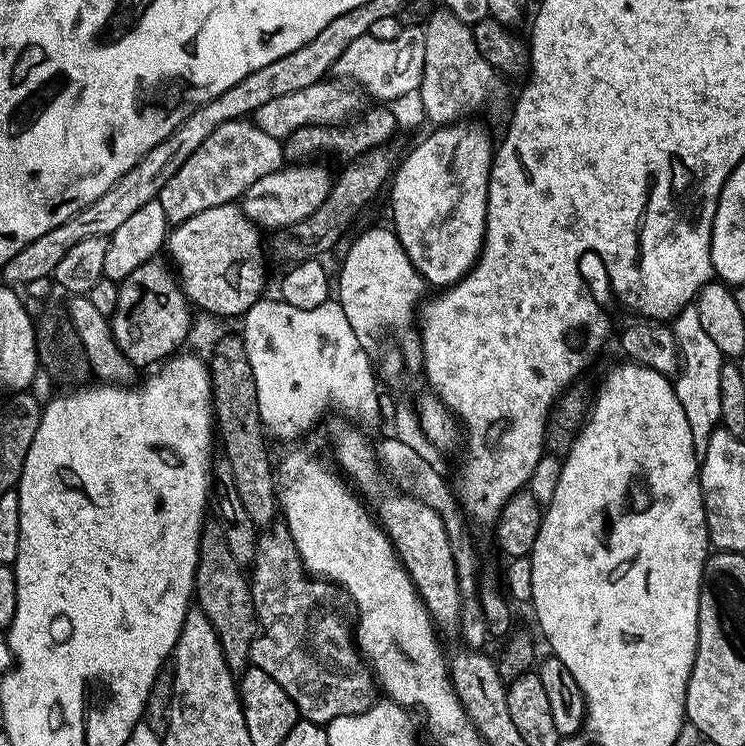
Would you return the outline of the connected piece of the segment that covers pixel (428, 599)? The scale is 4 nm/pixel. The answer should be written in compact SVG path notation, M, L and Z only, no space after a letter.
M399 490L391 491L378 498L378 523L392 539L400 561L432 615L432 623L437 629L444 631L445 628L455 633L460 627L464 599L458 586L454 550L450 550L450 538L446 538L446 526L442 526L442 518L438 518L438 514L420 499Z

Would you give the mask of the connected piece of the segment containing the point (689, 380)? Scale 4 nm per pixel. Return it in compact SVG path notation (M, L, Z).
M694 304L684 307L679 312L673 319L671 330L675 334L681 359L674 380L674 390L678 394L680 408L685 411L689 439L694 442L697 457L702 458L706 447L709 446L710 434L719 425L721 418L720 374L724 357L718 346L711 340L710 334L703 329Z

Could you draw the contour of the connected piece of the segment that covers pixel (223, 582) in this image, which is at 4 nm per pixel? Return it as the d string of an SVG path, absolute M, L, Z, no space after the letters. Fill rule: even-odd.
M216 522L209 523L200 537L200 561L196 567L194 600L199 611L206 614L210 626L214 626L218 634L218 642L222 646L228 669L234 674L243 673L249 667L252 639L258 631L256 601L252 599L252 585L245 569L238 558L230 554L224 529Z

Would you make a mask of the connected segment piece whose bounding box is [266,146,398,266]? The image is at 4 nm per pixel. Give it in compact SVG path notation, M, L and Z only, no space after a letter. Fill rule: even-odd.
M391 147L371 148L368 152L364 152L361 156L355 157L332 181L332 189L328 192L326 202L322 202L322 206L318 206L318 210L314 210L314 214L310 214L306 218L302 218L302 222L294 222L289 228L278 228L271 233L272 241L267 241L266 248L276 260L281 260L284 266L299 264L302 260L311 260L313 258L323 257L323 252L328 252L340 239L343 238L344 230L351 224L356 214L380 191L385 191L386 185L391 181L394 175L394 169L398 164L398 156L391 152Z

